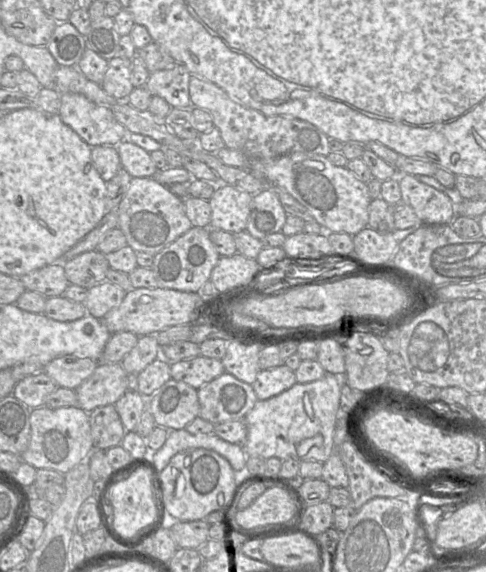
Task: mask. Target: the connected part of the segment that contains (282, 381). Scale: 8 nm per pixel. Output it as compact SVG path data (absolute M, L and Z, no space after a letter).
M281 364L260 370L252 387L258 400L266 400L289 389L296 382L295 371Z

